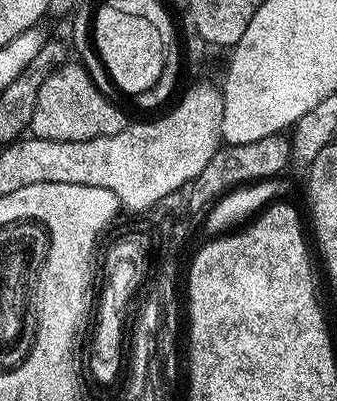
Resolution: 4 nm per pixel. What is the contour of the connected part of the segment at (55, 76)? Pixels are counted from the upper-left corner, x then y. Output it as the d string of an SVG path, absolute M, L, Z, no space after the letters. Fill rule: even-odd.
M72 60L69 66L57 65L46 76L42 88L38 88L38 100L34 100L34 116L30 127L31 137L59 142L85 142L122 132L126 119L108 97L105 91L97 88L79 61Z

